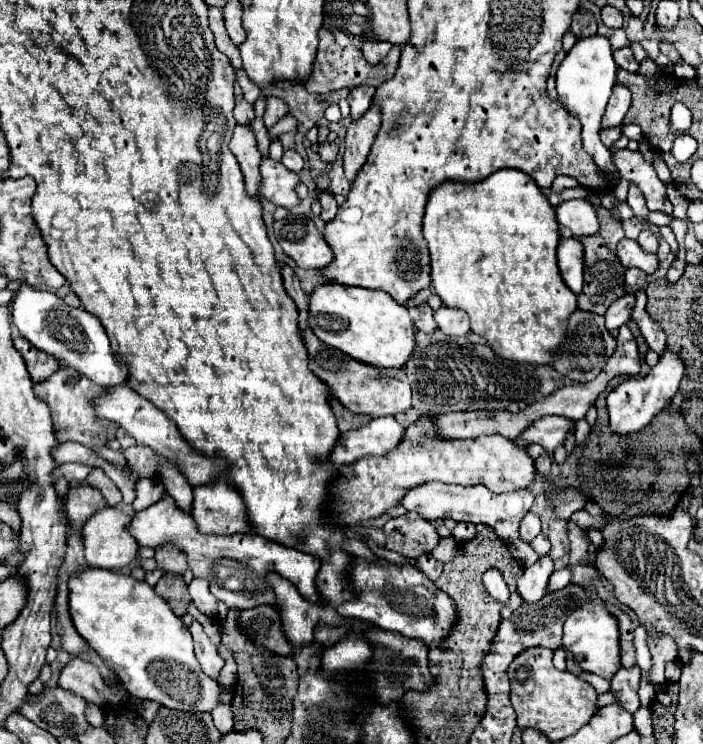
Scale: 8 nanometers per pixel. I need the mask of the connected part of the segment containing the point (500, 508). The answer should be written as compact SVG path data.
M424 482L420 486L410 488L404 498L400 500L400 504L408 510L408 512L416 512L426 520L436 520L436 518L450 518L454 522L482 522L490 528L494 528L494 532L498 534L498 538L506 544L506 548L510 550L510 554L524 566L532 566L540 556L532 550L532 546L528 542L524 542L518 534L518 526L520 520L524 518L524 514L530 510L534 502L534 496L530 494L530 490L518 490L518 492L506 492L506 494L494 494L484 486L472 486L472 488L464 488L464 486L452 486L452 484L444 484L444 482Z

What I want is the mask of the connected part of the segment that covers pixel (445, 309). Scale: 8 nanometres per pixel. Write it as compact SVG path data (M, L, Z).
M440 306L434 312L438 328L448 334L448 336L464 336L470 332L470 322L468 314L460 308L450 308L450 306Z

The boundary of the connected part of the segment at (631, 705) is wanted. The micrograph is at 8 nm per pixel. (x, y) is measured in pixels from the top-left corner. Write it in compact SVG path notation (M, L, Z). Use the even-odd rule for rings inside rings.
M634 666L632 670L622 668L616 672L616 676L610 682L610 692L614 694L616 702L634 714L640 708L640 698L638 698L638 684L640 684L640 670Z

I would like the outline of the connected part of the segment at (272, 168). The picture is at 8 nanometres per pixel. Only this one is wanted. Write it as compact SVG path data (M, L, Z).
M264 158L260 162L260 196L274 202L276 206L292 208L300 202L300 198L294 192L294 186L300 182L298 174L292 174L290 170L284 170L282 162L274 162L270 158Z

